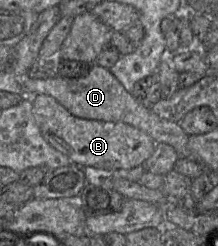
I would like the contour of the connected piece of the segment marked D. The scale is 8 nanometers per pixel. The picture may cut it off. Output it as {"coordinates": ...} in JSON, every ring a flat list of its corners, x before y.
{"coordinates":[[94,63,87,75,78,78,55,76,34,79,26,75,19,79,26,96,50,95,78,118,129,124,148,134,156,143,166,143,174,147,181,157,191,158,188,151,189,135,180,124,161,118,150,107,136,100,107,68]]}

